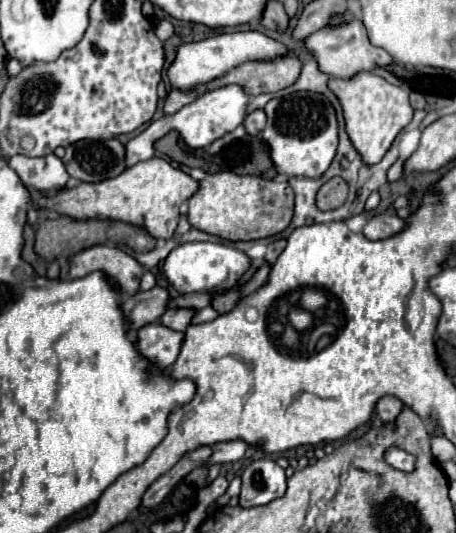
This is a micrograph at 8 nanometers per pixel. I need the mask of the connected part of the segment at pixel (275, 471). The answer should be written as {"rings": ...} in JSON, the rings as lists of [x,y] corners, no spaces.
{"rings":[[[259,459],[249,463],[241,475],[241,507],[267,505],[269,501],[281,497],[287,489],[285,471],[273,459]]]}

